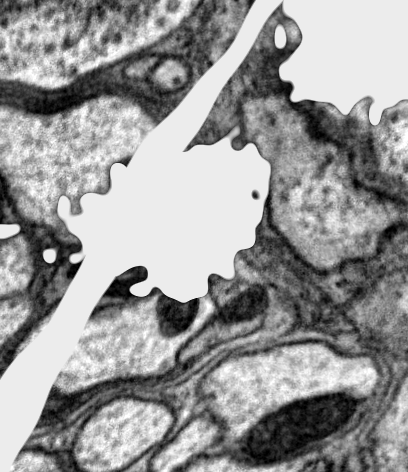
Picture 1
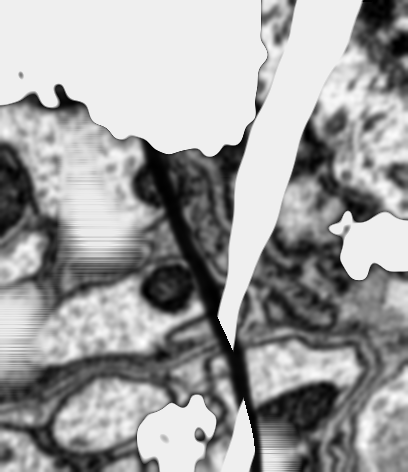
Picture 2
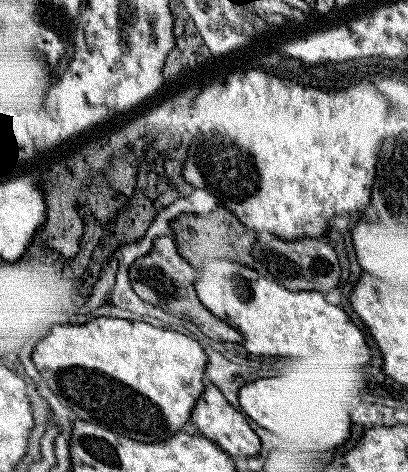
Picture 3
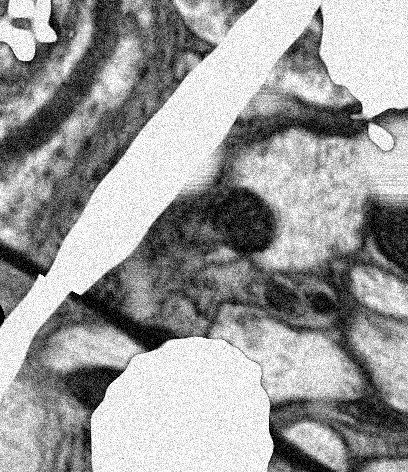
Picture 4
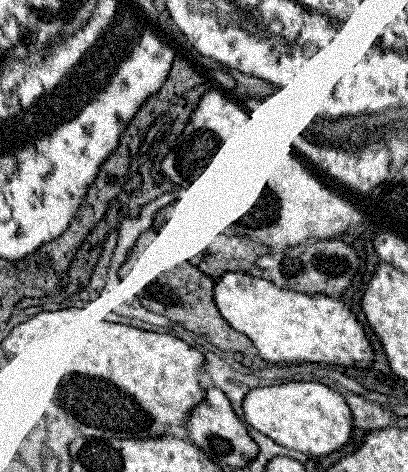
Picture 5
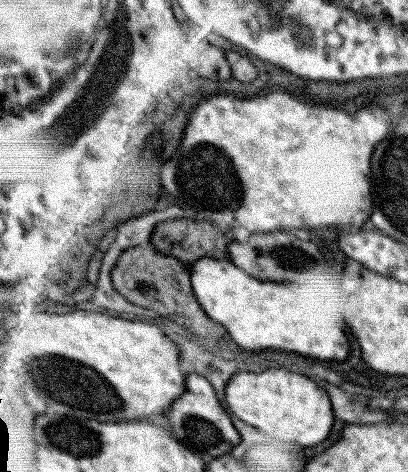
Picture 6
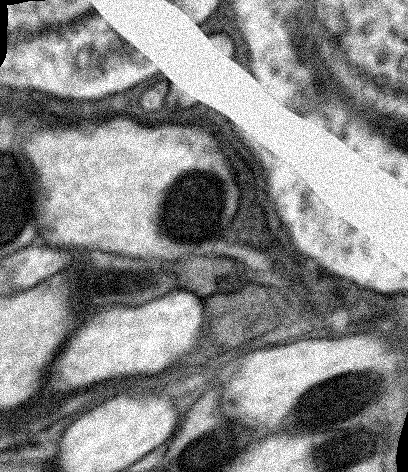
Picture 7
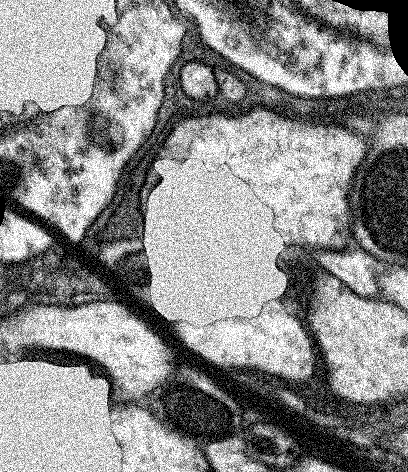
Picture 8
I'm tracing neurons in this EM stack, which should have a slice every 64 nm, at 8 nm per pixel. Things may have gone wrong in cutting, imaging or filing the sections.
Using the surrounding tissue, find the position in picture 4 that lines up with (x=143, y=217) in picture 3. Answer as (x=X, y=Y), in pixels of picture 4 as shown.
(x=165, y=278)

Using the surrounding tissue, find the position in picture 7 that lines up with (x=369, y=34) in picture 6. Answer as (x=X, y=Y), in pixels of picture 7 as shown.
(x=38, y=47)

